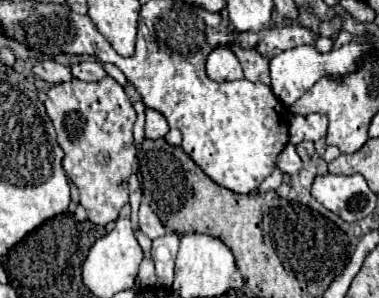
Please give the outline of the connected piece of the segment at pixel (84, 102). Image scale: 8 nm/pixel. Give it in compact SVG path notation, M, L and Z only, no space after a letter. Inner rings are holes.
M104 76L104 80L96 80L96 82L84 82L72 78L70 82L56 84L54 88L48 90L46 112L58 132L58 142L66 152L62 162L66 176L70 176L78 186L80 204L88 210L90 222L98 226L106 226L108 222L114 222L118 218L120 208L128 202L128 178L136 168L136 146L132 138L136 112L130 106L124 88L110 76Z

